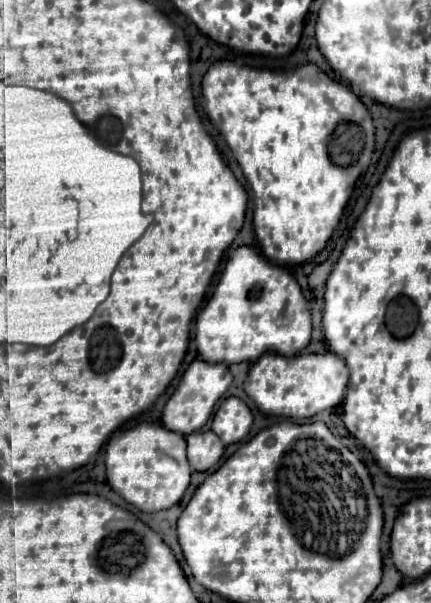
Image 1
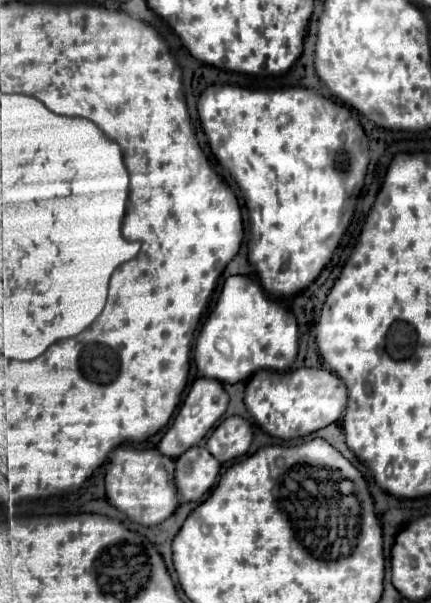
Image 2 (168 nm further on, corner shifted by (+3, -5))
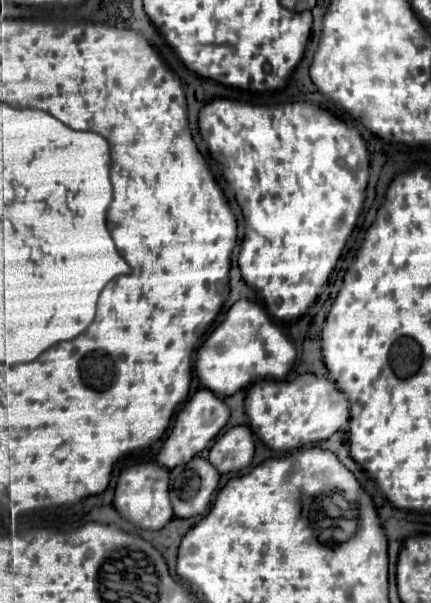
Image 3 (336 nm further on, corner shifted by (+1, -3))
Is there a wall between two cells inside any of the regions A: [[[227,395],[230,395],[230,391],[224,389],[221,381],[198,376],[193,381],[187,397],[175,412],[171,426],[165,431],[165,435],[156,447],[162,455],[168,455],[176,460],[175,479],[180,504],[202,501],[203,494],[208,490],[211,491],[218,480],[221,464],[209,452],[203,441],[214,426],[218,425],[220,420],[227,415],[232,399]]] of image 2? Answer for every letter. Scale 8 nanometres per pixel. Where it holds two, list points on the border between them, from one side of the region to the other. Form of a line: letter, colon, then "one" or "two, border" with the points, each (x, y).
A: two, border (203, 442), (193, 444), (175, 459)

